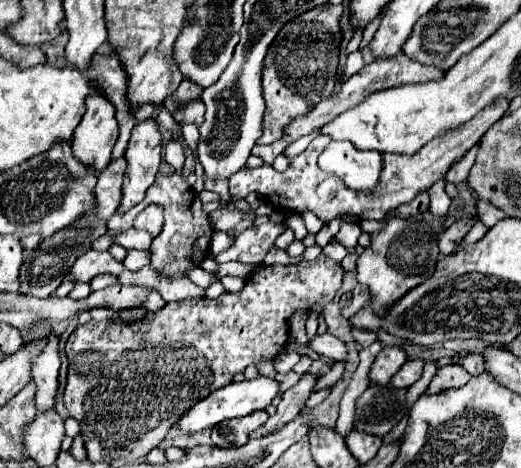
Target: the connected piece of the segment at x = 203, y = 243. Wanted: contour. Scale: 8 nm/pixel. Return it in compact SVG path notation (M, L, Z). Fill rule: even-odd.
M181 172L173 174L157 174L155 182L147 188L145 198L135 204L133 208L124 214L113 214L107 222L107 227L114 231L127 231L133 226L134 219L145 208L145 204L163 204L165 208L165 230L155 238L155 244L151 248L151 268L165 278L187 278L187 272L203 262L209 254L209 244L213 238L213 222L207 212L203 212L203 204L195 190L189 188ZM193 258L197 258L193 262Z

